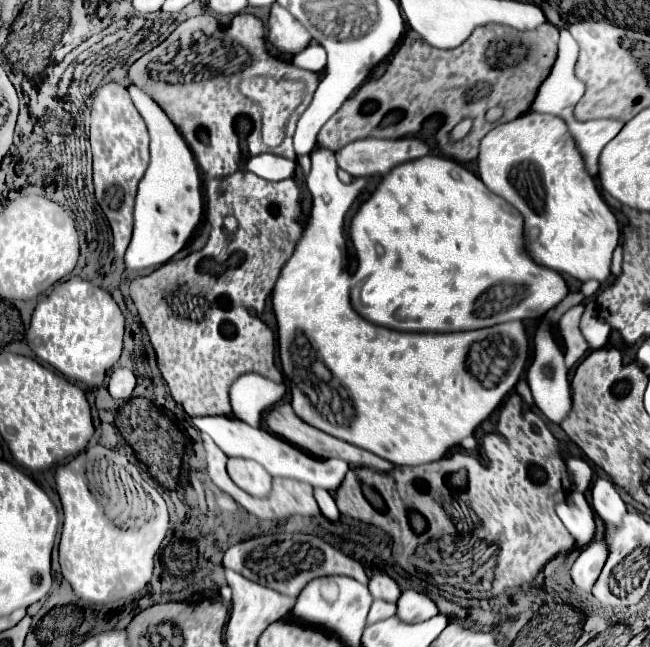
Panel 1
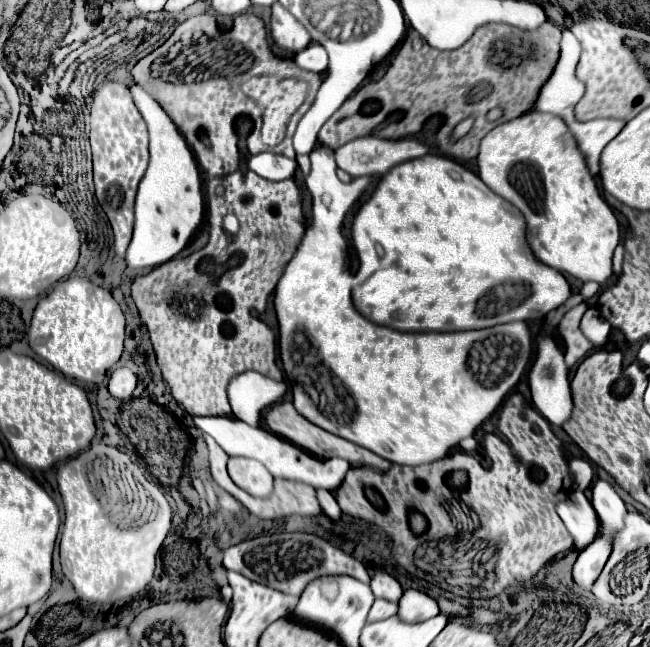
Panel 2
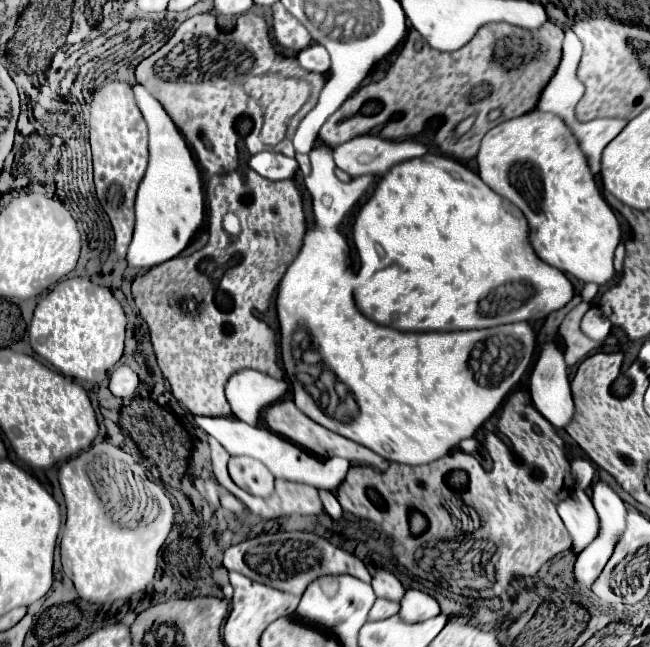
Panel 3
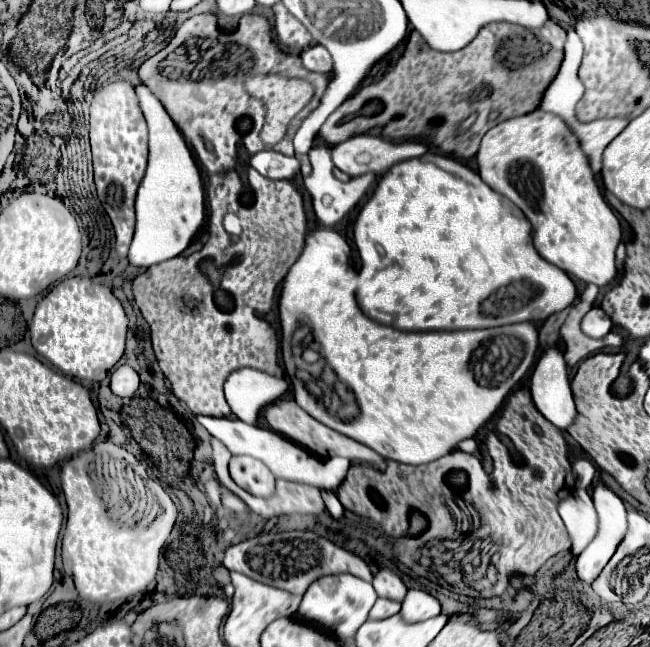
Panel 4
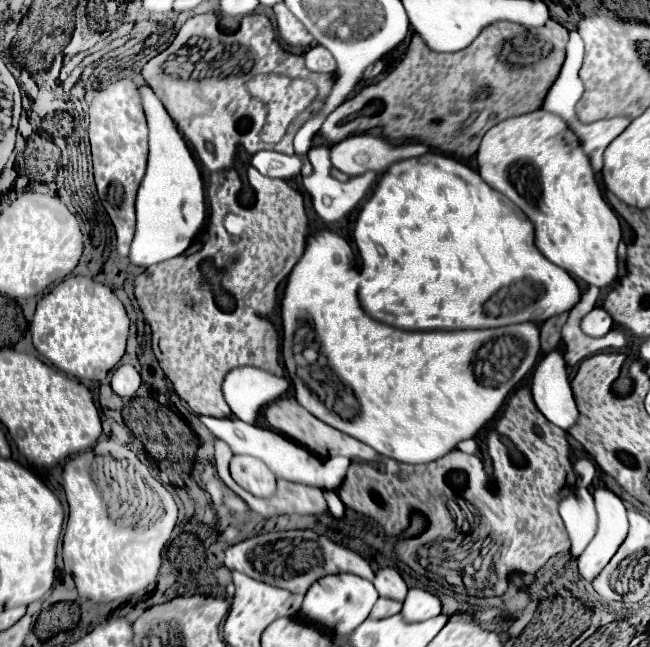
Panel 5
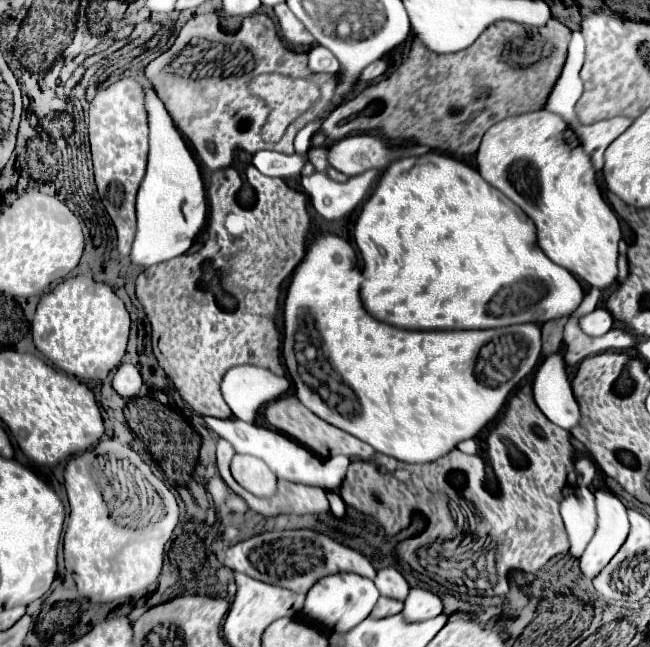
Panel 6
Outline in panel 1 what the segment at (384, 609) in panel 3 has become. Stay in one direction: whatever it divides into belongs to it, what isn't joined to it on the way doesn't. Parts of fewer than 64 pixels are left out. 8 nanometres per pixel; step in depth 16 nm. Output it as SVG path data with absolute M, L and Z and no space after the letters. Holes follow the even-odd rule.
M374 600L366 624L368 624L368 626L370 626L370 624L376 624L376 622L380 622L380 620L386 620L386 618L394 616L394 614L396 614L396 606L394 606L394 604L388 604L388 602L382 602L382 600Z

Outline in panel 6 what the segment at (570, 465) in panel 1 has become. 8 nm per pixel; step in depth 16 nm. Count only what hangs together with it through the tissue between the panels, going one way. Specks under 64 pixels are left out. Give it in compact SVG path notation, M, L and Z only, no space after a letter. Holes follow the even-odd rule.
M580 458L580 460L576 460L576 472L580 476L580 481L577 481L577 484L579 486L590 486L594 476L596 476L596 466L590 458Z

